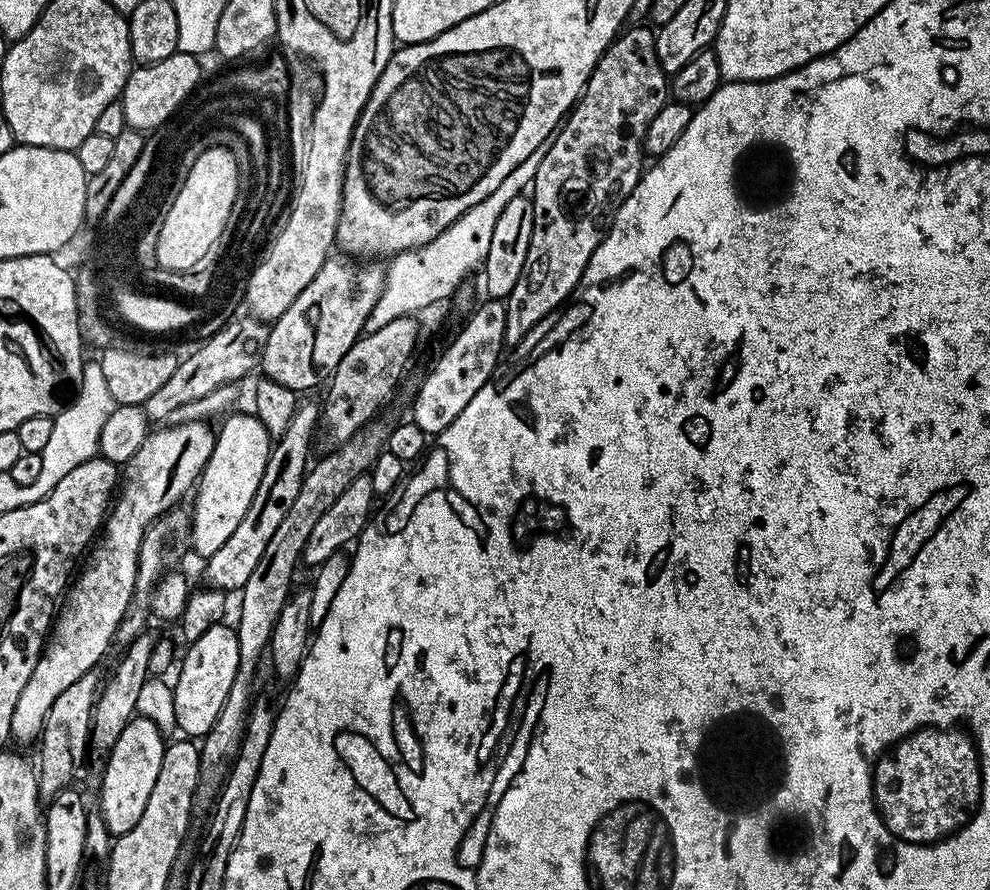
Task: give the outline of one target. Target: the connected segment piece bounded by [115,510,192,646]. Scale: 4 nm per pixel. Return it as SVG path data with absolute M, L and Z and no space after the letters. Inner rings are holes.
M173 510L164 512L146 530L142 538L142 546L138 550L138 574L136 575L136 595L132 597L132 605L126 610L122 622L118 622L115 643L127 646L149 627L150 612L145 607L146 601L151 597L152 591L156 589L156 583L170 571L177 567L176 564L184 555L189 555L192 542L192 514L191 511ZM144 604L144 608L142 607Z

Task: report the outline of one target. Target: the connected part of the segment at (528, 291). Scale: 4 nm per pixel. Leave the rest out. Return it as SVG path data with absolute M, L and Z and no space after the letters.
M651 27L648 28L632 28L621 31L602 54L602 58L597 62L596 69L592 72L592 77L588 80L588 85L584 87L584 91L579 100L576 101L571 112L568 113L566 119L561 123L558 131L551 137L546 154L542 158L542 166L538 166L538 174L533 178L530 185L530 199L532 202L532 233L530 234L530 250L526 250L526 266L524 273L518 278L518 282L514 282L514 290L506 298L505 308L507 310L506 330L504 331L505 343L512 347L520 343L526 334L540 321L542 321L550 312L555 313L571 297L572 291L578 286L578 282L582 278L582 274L586 270L586 266L590 262L590 254L594 254L594 250L600 244L602 235L602 224L600 228L600 219L604 216L604 211L608 207L611 209L617 202L628 197L634 190L634 186L638 186L640 177L645 171L646 153L642 143L646 130L650 126L650 122L654 118L654 114L658 114L658 110L662 110L664 104L670 100L670 80L662 70L662 66L658 62L658 54L656 53L656 32Z

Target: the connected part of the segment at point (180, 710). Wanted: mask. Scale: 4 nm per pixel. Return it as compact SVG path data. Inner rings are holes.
M221 622L210 626L210 630L206 630L206 634L202 634L202 638L191 641L187 645L188 653L184 656L184 661L182 659L179 661L178 670L180 668L180 673L177 674L176 680L174 679L174 687L172 693L174 694L174 718L176 719L176 727L185 737L188 738L202 738L207 734L211 728L214 726L214 722L218 718L218 714L222 714L222 706L226 702L226 694L230 694L230 686L234 686L234 678L236 677L236 671L238 670L238 638L236 637L235 627L229 626L227 628L227 623Z

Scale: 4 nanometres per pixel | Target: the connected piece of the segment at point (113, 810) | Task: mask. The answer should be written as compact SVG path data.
M133 716L131 722L118 734L118 742L107 752L104 764L104 777L100 780L99 815L103 816L108 832L113 836L126 834L142 818L146 810L146 802L154 790L154 782L158 778L158 769L162 766L162 754L166 740L145 716Z

